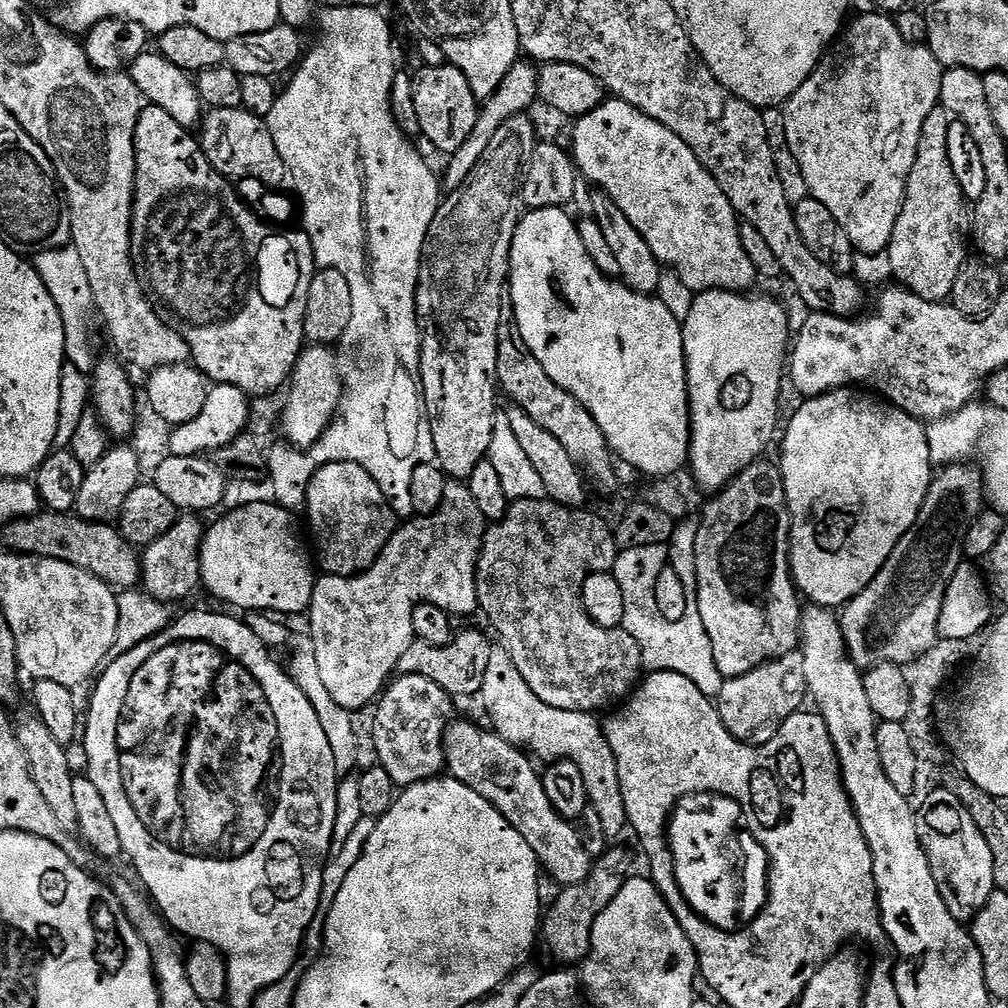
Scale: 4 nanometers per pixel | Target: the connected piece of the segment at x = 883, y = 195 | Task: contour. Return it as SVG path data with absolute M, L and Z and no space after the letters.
M875 10L868 15L857 15L855 19L836 37L810 78L782 105L782 111L788 149L802 170L802 178L806 178L809 197L822 202L822 206L834 214L857 253L874 255L887 252L888 243L892 241L894 226L904 205L910 170L918 154L922 122L926 122L940 104L946 69L924 44L906 42L906 38L898 34L891 15Z

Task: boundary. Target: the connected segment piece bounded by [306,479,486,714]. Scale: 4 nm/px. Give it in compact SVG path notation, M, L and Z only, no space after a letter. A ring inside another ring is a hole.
M449 479L446 486L446 494L442 498L438 510L434 510L428 516L416 516L412 518L409 524L404 524L401 528L399 525L393 531L392 537L386 542L380 557L365 572L354 576L330 576L324 574L317 579L314 586L314 594L312 595L312 607L308 609L306 619L308 619L309 626L312 627L310 639L312 642L312 653L318 662L318 674L322 674L322 683L326 685L326 690L330 690L330 698L334 698L334 702L338 702L338 706L342 706L346 711L356 714L359 713L359 708L366 707L368 703L371 705L383 693L386 685L393 679L402 654L406 654L406 650L410 650L410 646L414 642L412 615L417 604L433 604L442 610L446 610L448 615L453 618L468 616L472 611L475 613L479 609L480 603L478 602L478 590L476 589L476 563L480 560L480 545L485 528L485 521L478 510L478 502L474 502L474 494L470 494L467 483Z

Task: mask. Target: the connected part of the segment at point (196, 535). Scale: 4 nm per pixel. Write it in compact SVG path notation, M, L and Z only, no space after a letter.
M196 514L181 515L155 542L147 545L142 552L142 588L148 595L156 600L173 602L172 600L184 600L197 587L201 587L200 579L200 543L204 541L205 525L200 525L201 517Z

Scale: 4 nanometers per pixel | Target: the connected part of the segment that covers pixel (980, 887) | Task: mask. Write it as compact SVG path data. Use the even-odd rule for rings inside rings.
M937 787L915 809L918 838L924 847L930 870L934 874L934 882L938 886L938 894L942 894L942 902L961 922L971 922L976 915L990 902L992 893L997 891L994 880L994 861L990 847L982 836L982 831L974 824L969 810L962 802L944 788Z

